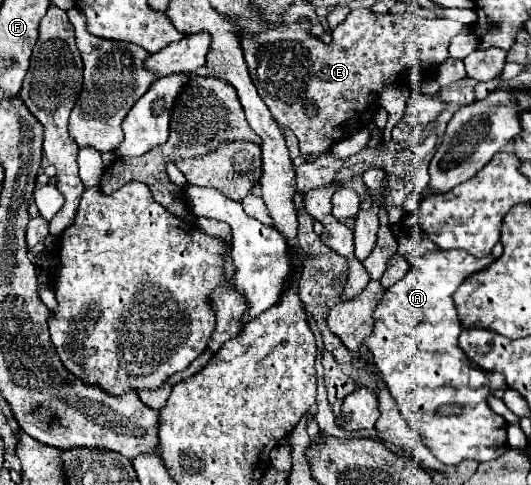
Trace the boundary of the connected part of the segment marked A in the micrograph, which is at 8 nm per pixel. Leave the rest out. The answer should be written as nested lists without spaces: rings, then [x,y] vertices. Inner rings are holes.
[[[452,249],[452,251],[426,253],[420,259],[420,263],[412,265],[396,285],[386,289],[384,297],[378,301],[372,313],[376,321],[374,329],[364,339],[366,349],[372,351],[372,363],[376,365],[378,373],[382,373],[382,381],[388,385],[392,397],[398,403],[400,415],[404,417],[408,427],[420,435],[420,439],[436,455],[436,459],[444,465],[460,465],[460,461],[464,459],[474,459],[482,463],[500,457],[508,449],[508,435],[506,435],[508,423],[504,421],[504,417],[496,415],[486,403],[488,395],[494,395],[499,389],[506,390],[504,379],[502,375],[484,369],[476,371],[470,365],[470,357],[458,347],[458,335],[462,331],[462,325],[456,315],[452,293],[474,271],[478,271],[478,259],[474,265],[474,257],[468,255],[466,251]],[[446,403],[458,405],[460,413],[440,417],[438,409]]]

